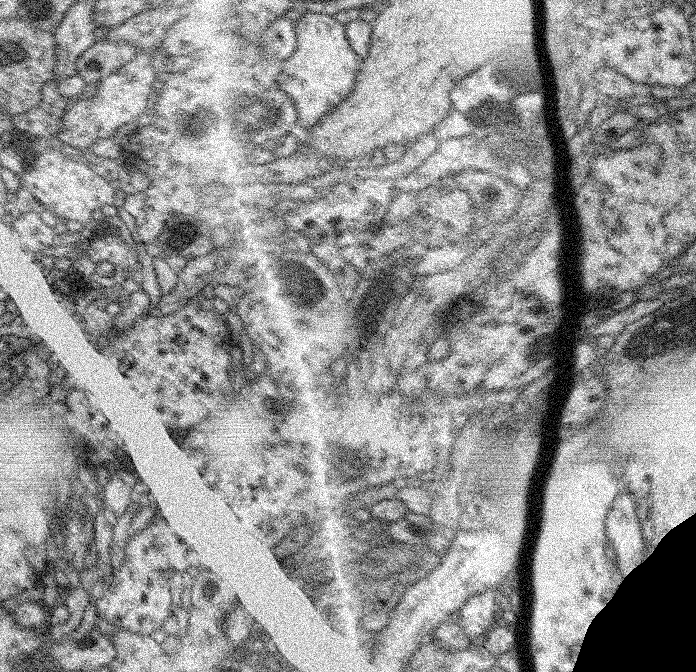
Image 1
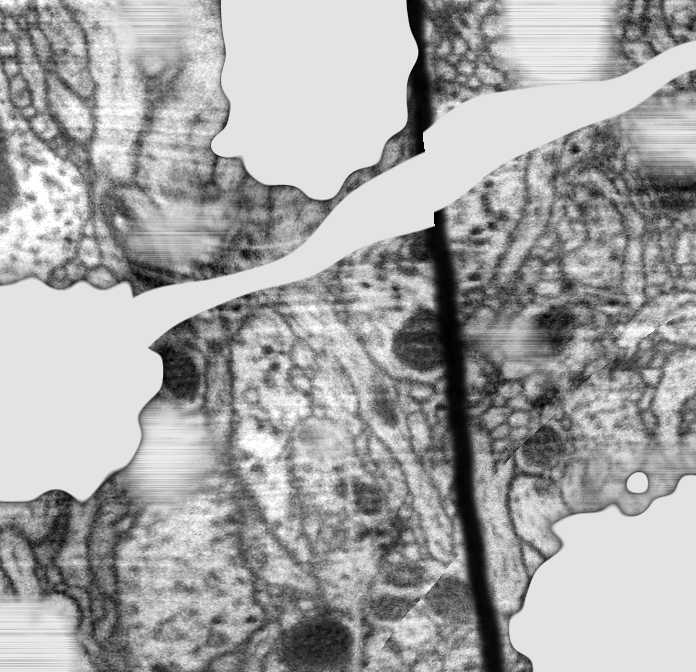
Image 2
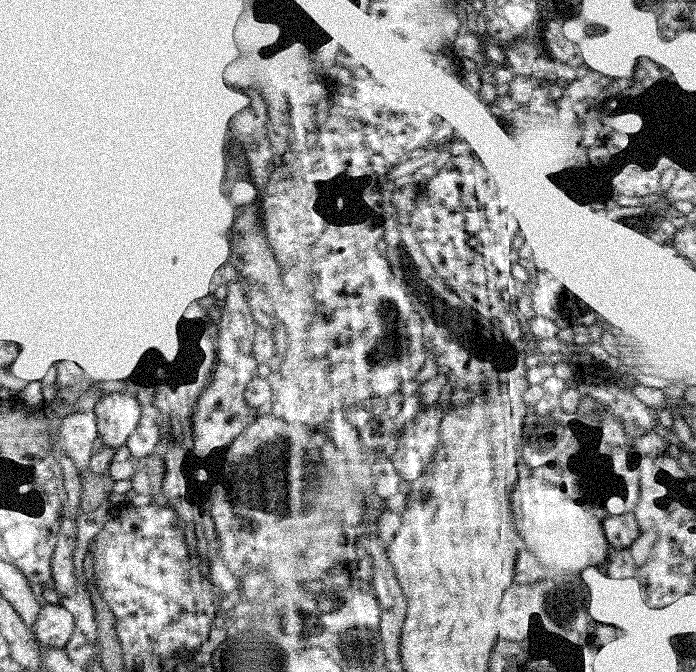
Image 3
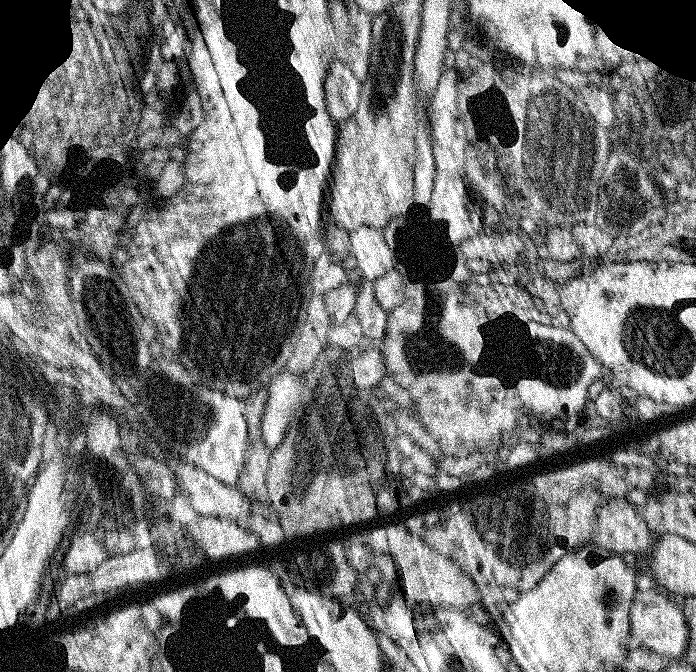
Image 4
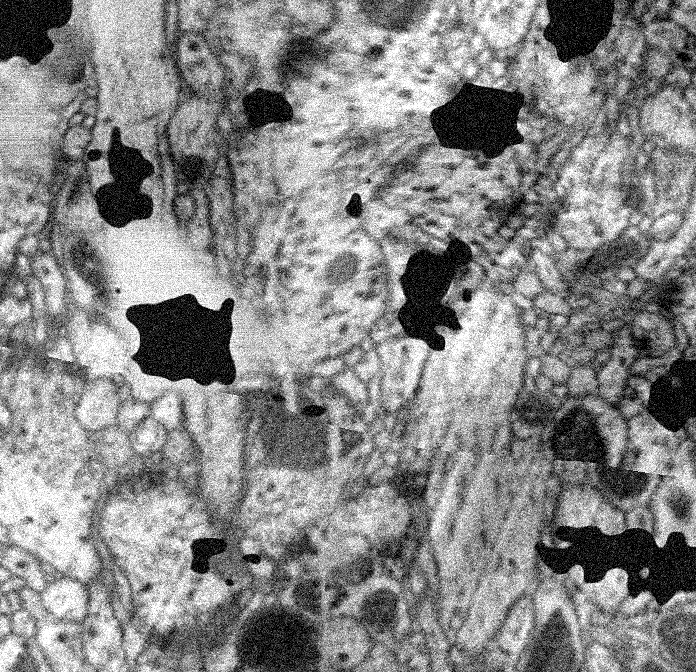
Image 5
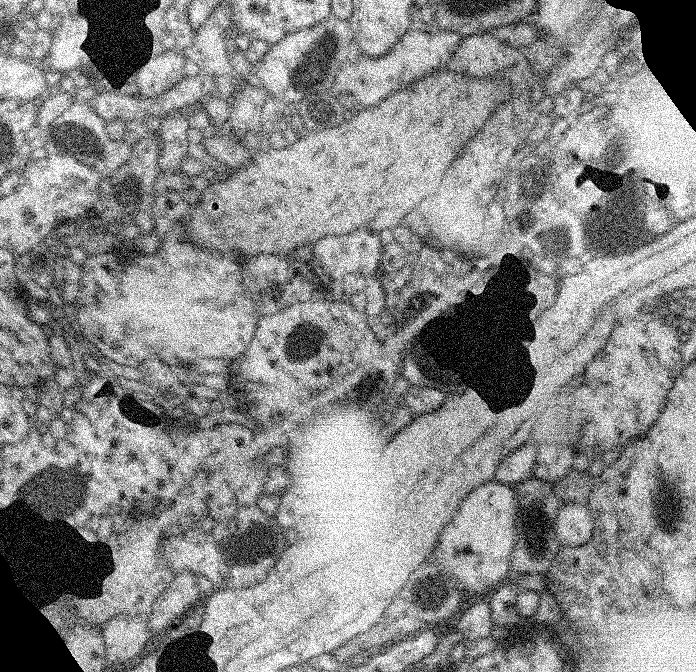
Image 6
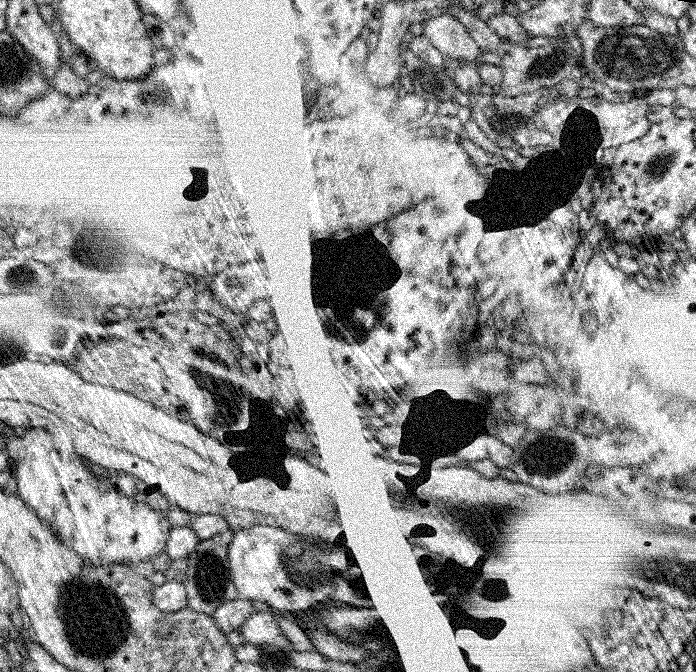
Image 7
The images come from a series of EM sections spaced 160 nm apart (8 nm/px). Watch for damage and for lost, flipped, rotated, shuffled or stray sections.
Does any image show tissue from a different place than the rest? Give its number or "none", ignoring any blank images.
4

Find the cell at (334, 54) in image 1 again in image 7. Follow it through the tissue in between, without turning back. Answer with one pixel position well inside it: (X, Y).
(100, 16)

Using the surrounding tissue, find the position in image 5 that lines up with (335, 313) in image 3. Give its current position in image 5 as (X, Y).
(306, 280)

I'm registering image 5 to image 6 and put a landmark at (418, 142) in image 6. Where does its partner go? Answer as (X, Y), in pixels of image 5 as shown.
(476, 507)

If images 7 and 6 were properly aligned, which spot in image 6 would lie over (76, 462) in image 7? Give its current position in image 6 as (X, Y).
(614, 365)

